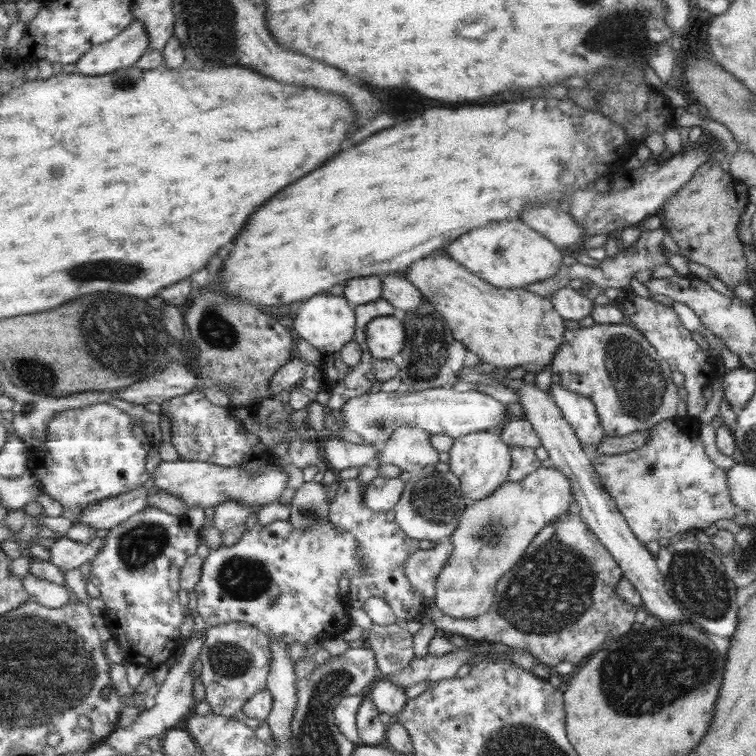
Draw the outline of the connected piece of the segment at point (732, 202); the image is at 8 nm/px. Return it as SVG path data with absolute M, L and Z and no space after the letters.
M716 160L707 161L699 166L681 190L669 198L658 214L662 228L678 246L679 254L705 266L728 289L748 280L743 244L737 236L737 226L748 203L747 190L739 179L722 170Z

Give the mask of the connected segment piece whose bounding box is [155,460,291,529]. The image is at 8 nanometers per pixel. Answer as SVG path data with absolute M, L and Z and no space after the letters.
M183 461L161 462L157 472L155 472L155 484L157 488L163 488L169 494L181 498L187 508L200 506L203 509L208 506L216 507L225 501L239 500L247 506L255 506L257 511L253 511L246 522L246 529L251 529L259 520L260 508L273 504L281 498L281 494L287 490L287 480L289 472L274 462L269 468L260 473L250 472L245 468L223 467L211 462Z

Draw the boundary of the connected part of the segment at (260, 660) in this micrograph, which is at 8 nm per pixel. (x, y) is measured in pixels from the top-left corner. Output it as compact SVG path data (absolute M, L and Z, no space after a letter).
M227 622L227 624L211 626L207 628L205 634L205 645L200 656L202 662L200 678L205 688L205 701L211 706L211 712L232 717L239 710L243 711L247 701L251 700L255 694L268 688L273 658L271 637L258 627L243 622Z

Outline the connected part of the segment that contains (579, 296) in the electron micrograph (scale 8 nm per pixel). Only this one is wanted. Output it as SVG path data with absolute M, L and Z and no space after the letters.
M567 286L550 298L554 302L555 309L567 320L581 322L587 316L592 317L594 303L585 296L585 293L579 293Z

